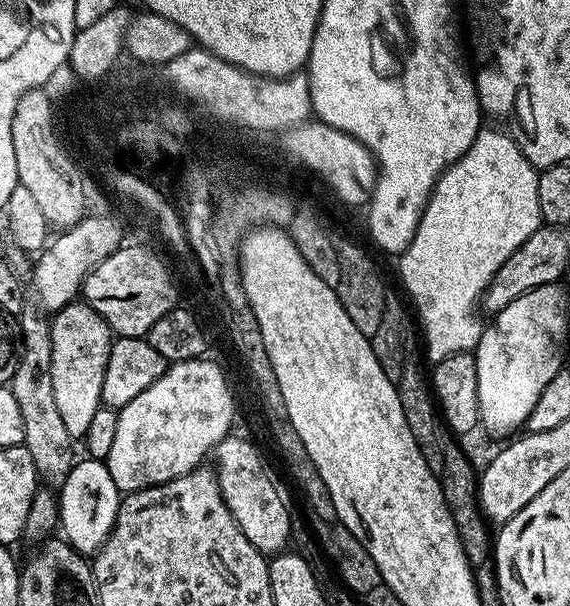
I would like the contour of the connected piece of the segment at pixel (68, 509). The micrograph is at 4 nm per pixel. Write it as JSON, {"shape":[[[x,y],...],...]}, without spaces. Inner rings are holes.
{"shape":[[[83,460],[75,462],[64,485],[58,489],[59,528],[62,533],[64,529],[63,536],[72,548],[85,555],[95,555],[104,546],[116,525],[122,494],[118,487],[114,487],[114,479],[110,479],[110,471],[105,462]]]}

